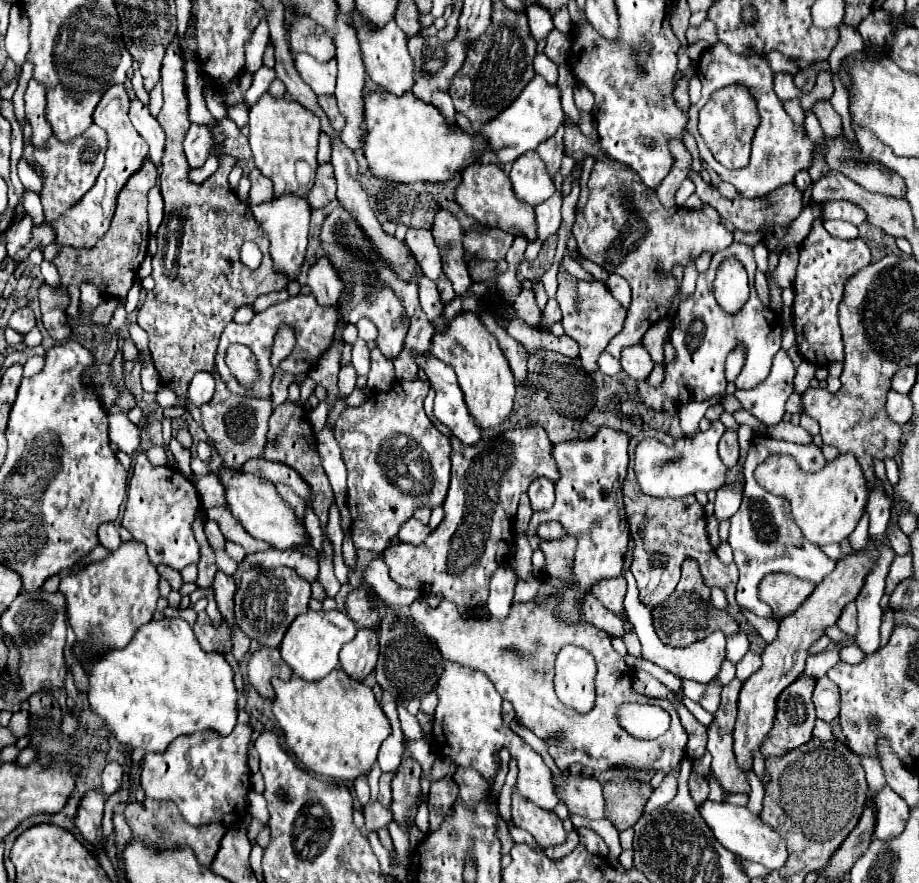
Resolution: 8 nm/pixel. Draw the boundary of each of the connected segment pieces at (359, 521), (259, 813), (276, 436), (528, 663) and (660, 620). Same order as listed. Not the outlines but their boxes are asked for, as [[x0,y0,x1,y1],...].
[[334,379,450,553],[248,789,270,825],[264,401,334,531],[396,596,688,773],[654,559,740,647]]

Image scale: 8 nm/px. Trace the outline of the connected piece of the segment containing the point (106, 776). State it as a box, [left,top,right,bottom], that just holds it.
[102,761,124,795]

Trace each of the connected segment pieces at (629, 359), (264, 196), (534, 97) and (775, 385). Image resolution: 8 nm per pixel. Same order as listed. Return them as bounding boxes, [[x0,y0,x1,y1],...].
[[620,345,654,381],[248,169,272,207],[480,75,564,163],[734,349,796,427]]

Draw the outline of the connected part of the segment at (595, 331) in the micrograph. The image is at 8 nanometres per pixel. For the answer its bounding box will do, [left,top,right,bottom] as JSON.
[558,271,626,371]

